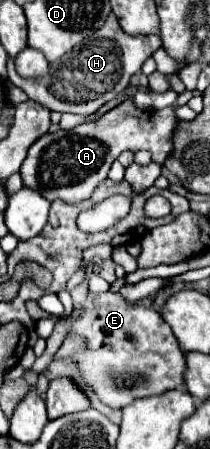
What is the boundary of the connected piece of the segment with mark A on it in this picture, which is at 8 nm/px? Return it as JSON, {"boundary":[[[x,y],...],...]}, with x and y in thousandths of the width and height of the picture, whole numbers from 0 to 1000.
{"boundary":[[[871,203],[852,207],[843,225],[786,243],[671,243],[633,220],[605,220],[462,274],[367,278],[329,292],[329,301],[319,292],[205,301],[148,323],[138,345],[100,367],[110,412],[176,421],[233,448],[290,443],[319,452],[386,452],[433,439],[443,421],[481,403],[500,403],[538,359],[586,336],[652,341],[690,332],[719,341],[729,363],[776,367],[786,354],[805,354],[824,341],[824,292],[852,274],[833,243],[881,234],[910,216],[919,203]]]}

